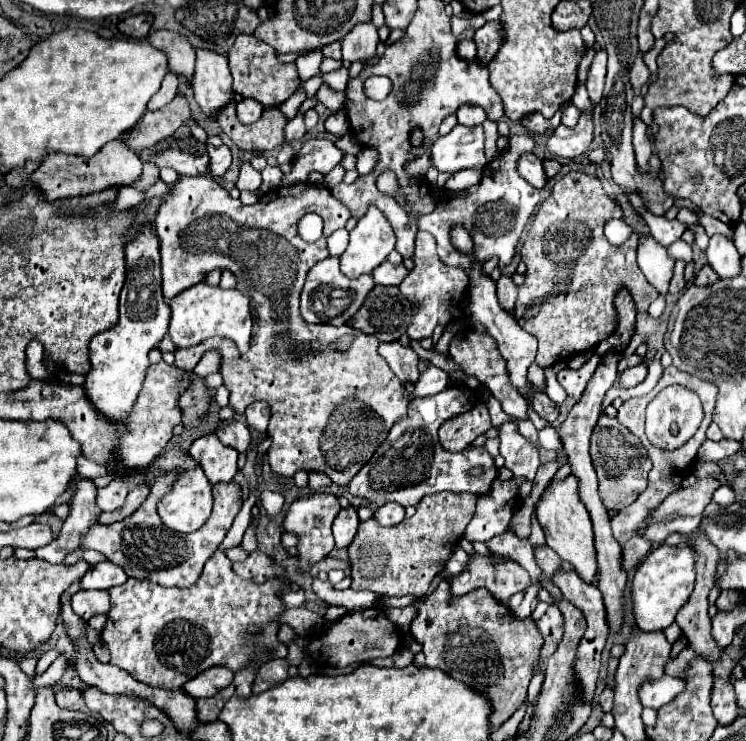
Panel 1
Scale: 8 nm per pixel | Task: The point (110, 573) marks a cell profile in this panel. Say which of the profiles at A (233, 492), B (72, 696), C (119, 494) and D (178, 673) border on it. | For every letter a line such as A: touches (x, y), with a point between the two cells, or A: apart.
A: touches (120, 566)
B: apart
C: apart
D: touches (119, 584)

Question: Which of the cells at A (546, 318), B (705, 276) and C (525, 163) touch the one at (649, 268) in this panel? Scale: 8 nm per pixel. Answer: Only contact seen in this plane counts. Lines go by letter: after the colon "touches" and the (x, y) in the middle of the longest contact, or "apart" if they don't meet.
A: touches (643, 272)
B: apart
C: apart

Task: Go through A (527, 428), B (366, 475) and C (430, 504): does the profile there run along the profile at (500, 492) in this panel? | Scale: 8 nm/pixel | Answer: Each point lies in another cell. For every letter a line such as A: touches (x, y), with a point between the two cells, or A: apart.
A: apart
B: touches (488, 489)
C: touches (471, 518)

